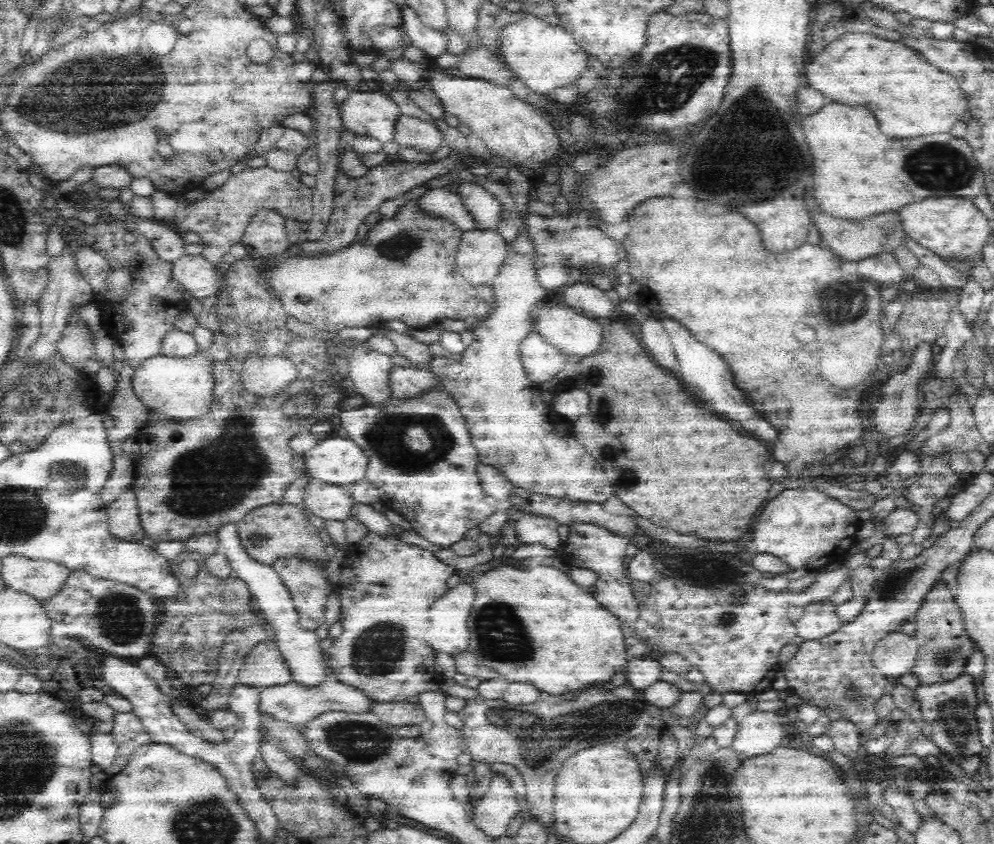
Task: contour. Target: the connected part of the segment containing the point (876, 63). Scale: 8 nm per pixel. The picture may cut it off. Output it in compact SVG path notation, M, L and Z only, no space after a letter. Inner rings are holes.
M847 32L827 44L805 67L808 86L820 92L828 103L842 100L846 104L866 104L888 136L912 138L950 132L952 124L966 112L966 98L958 82L898 42L874 34Z

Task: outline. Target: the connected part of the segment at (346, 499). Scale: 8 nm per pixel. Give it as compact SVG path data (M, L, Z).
M308 479L302 502L309 514L330 522L350 518L354 503L345 487L320 483L314 479Z

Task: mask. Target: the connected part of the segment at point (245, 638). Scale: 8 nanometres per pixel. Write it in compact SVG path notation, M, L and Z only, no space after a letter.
M251 627L246 632L231 633L229 639L222 645L221 656L219 659L219 672L214 682L211 684L211 691L208 698L203 699L199 704L205 710L212 711L226 710L229 704L230 694L238 686L238 678L246 659L256 644L274 640L266 634L265 629Z

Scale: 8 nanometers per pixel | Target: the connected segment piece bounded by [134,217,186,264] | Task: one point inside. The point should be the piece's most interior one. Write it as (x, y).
(167, 245)

